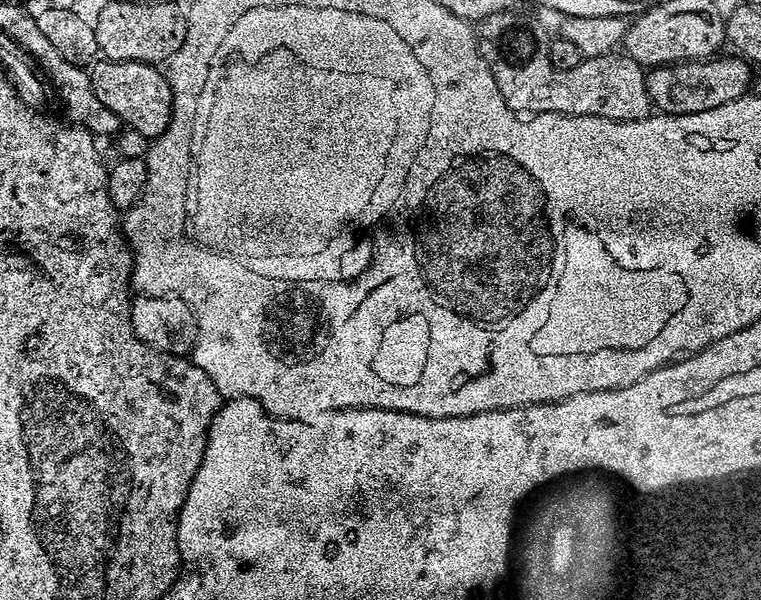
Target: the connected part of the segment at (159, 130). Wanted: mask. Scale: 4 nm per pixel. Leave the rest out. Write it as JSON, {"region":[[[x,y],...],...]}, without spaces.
{"region":[[[100,58],[91,65],[90,75],[98,102],[113,112],[121,125],[138,130],[138,134],[149,138],[163,134],[172,117],[172,95],[168,77],[157,65]]]}

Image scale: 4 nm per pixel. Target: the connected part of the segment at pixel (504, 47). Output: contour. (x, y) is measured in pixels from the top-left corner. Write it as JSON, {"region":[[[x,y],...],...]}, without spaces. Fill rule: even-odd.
{"region":[[[505,10],[490,14],[479,21],[479,42],[481,56],[492,72],[494,82],[502,94],[502,98],[515,112],[529,109],[533,114],[541,112],[557,112],[563,116],[597,116],[611,120],[641,120],[653,111],[652,99],[646,90],[645,69],[634,58],[626,54],[607,52],[601,56],[587,57],[586,66],[558,70],[550,62],[548,49],[538,37],[532,33],[528,20],[516,12]]]}

